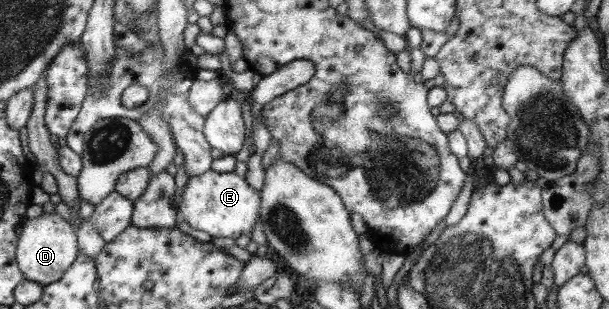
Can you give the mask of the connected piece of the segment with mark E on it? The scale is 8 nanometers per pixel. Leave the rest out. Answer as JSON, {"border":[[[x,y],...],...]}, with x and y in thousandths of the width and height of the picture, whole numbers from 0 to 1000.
{"border":[[[342,553],[332,566],[312,573],[299,612],[292,647],[286,650],[297,712],[322,748],[335,748],[345,767],[379,767],[411,761],[420,702],[427,689],[427,625],[407,602],[397,576],[379,560]]]}

